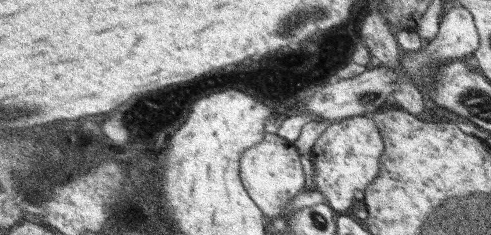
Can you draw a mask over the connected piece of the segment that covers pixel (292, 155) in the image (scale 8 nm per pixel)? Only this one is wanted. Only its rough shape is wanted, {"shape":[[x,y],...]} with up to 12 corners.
{"shape":[[277,133],[245,151],[241,177],[268,219],[306,189],[299,149]]}

